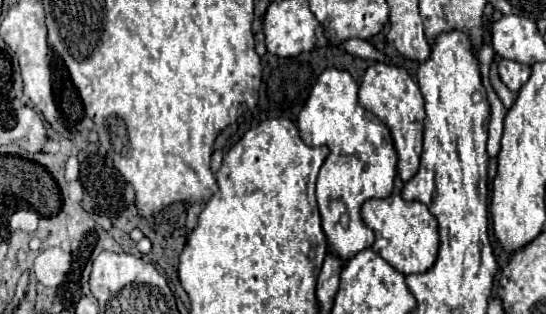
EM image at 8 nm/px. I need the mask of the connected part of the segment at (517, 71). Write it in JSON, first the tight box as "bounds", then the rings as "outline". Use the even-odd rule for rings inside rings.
{"bounds":[498,60,530,92],"outline":[[[500,60],[498,76],[512,92],[518,92],[530,78],[530,66],[518,64],[514,60]]]}

